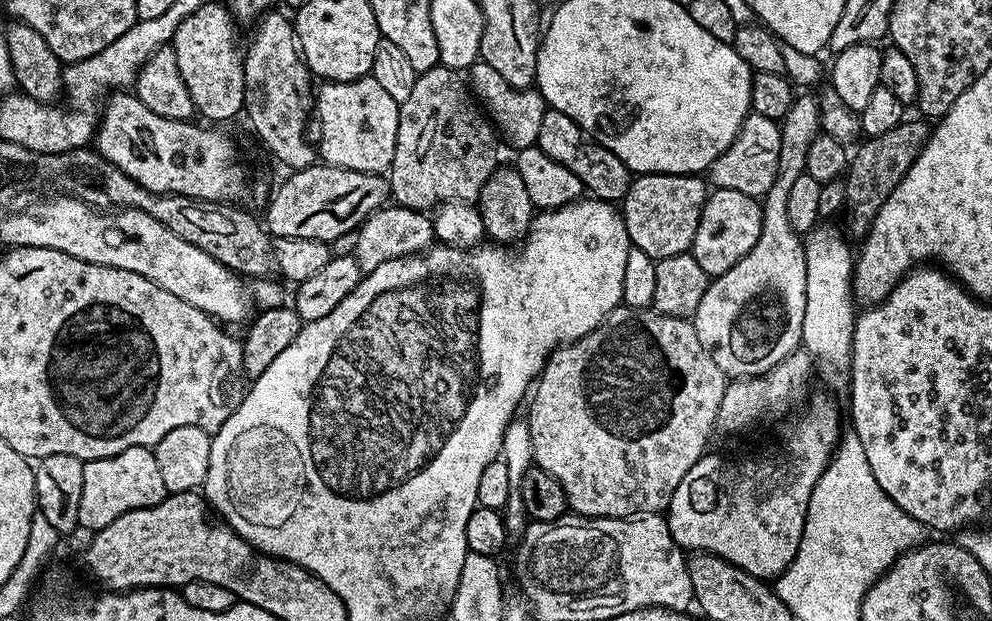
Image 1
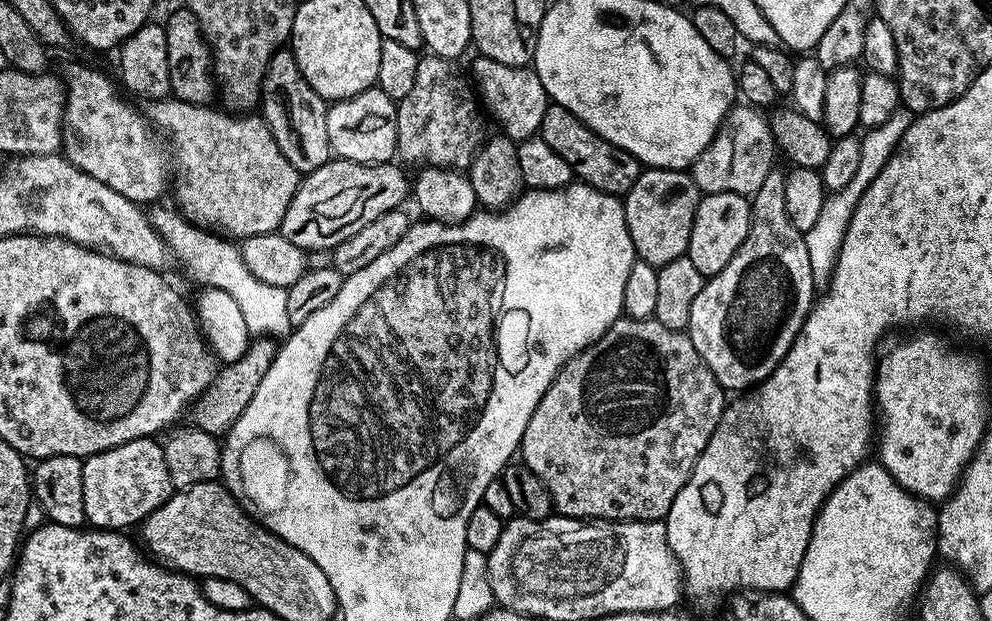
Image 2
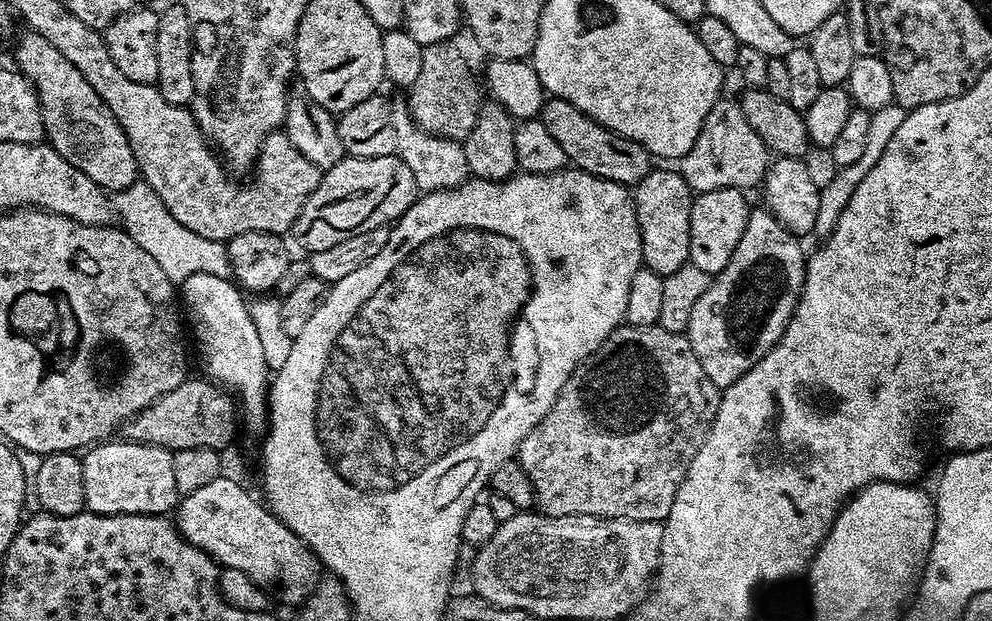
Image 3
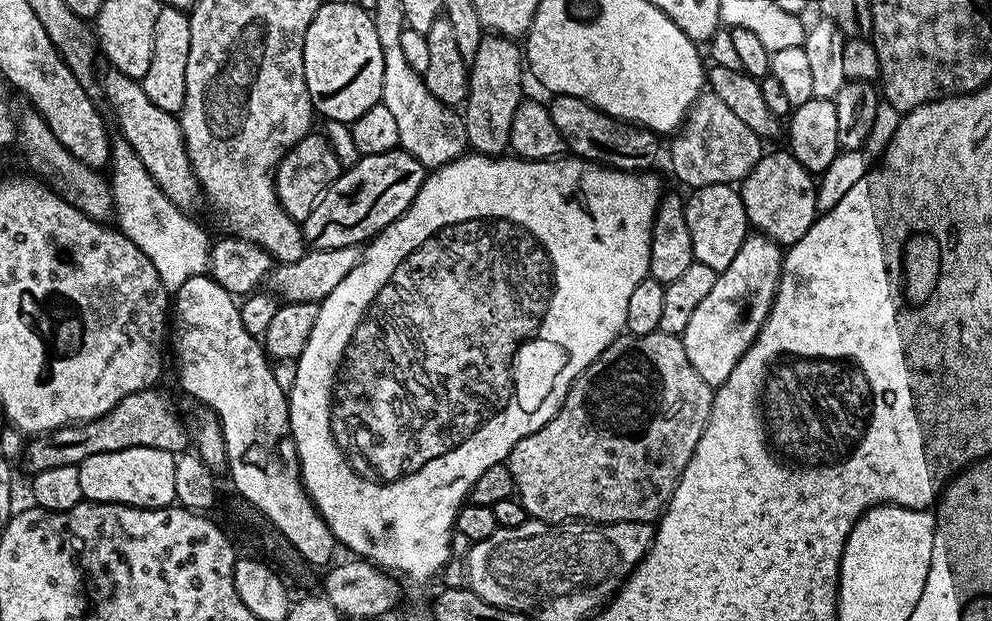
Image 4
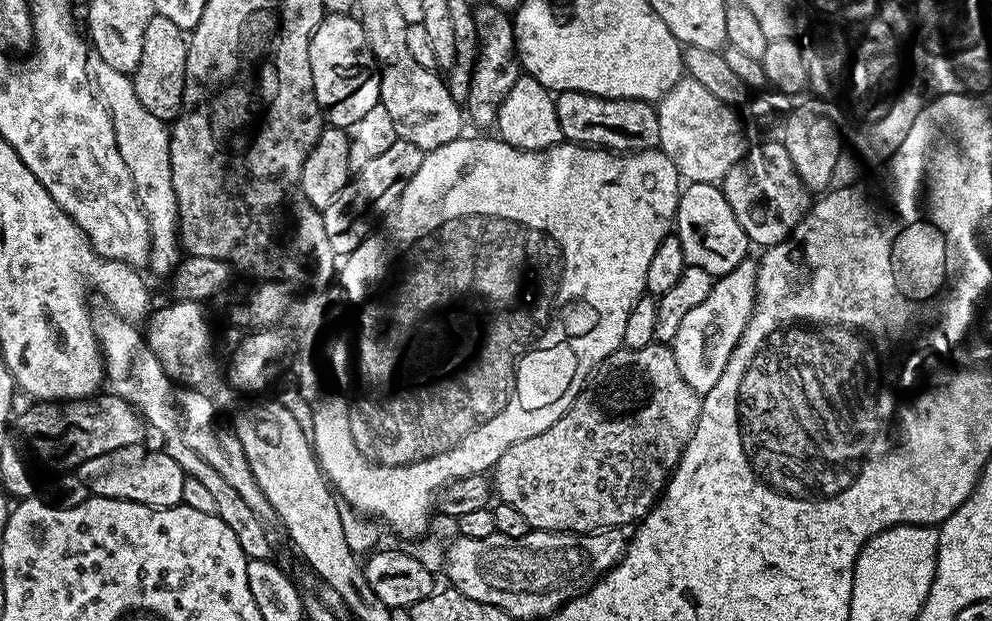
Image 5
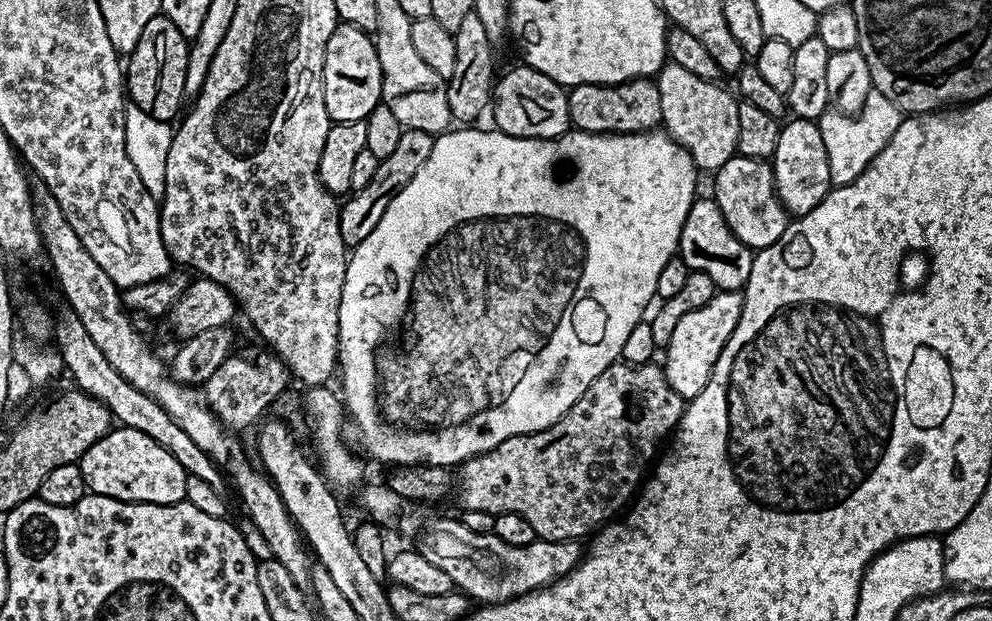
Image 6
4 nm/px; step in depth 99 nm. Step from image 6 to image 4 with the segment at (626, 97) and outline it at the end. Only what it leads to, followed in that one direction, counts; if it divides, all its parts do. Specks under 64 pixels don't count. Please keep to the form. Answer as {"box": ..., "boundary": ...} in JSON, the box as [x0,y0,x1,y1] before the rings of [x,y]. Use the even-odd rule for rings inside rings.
{"box":[547,95,661,172],"boundary":[[[553,95],[547,101],[548,113],[558,126],[558,134],[562,134],[565,149],[581,160],[594,160],[598,164],[606,164],[609,168],[620,168],[623,172],[639,172],[651,169],[656,155],[660,152],[661,137],[649,128],[626,120],[619,120],[594,106],[590,106],[582,98]]]}

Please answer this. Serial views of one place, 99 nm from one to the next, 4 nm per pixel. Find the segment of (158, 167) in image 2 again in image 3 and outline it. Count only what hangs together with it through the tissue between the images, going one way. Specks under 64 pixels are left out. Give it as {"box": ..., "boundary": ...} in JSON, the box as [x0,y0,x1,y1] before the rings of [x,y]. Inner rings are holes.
{"box":[15,30,138,194],"boundary":[[[24,30],[16,40],[15,67],[36,88],[42,109],[42,122],[47,143],[51,144],[70,166],[82,170],[99,188],[115,194],[138,180],[134,150],[118,126],[118,118],[110,114],[110,106],[94,94],[94,86],[82,78],[74,66],[55,46],[50,46],[42,34]]]}

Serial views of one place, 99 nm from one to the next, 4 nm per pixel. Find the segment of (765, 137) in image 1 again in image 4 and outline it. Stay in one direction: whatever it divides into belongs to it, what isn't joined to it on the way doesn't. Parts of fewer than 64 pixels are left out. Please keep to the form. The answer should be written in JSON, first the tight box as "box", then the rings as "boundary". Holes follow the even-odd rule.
{"box":[671,90,762,190],"boundary":[[[707,90],[701,92],[700,97],[688,107],[688,115],[671,140],[672,172],[682,183],[689,184],[689,189],[692,190],[715,184],[735,185],[748,177],[750,170],[760,161],[762,155],[761,137],[756,136],[754,130],[750,130],[750,126],[743,124],[720,99],[714,98],[714,94]]]}

